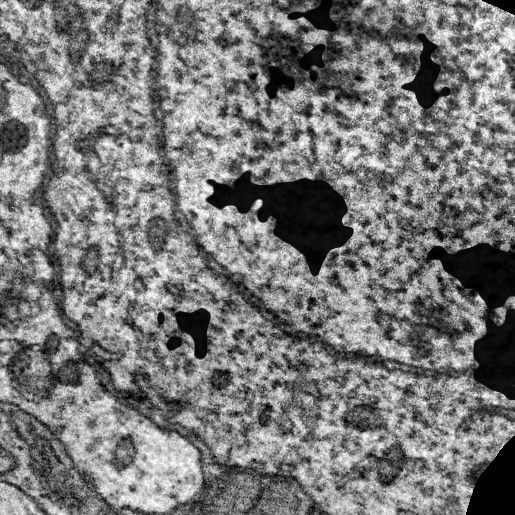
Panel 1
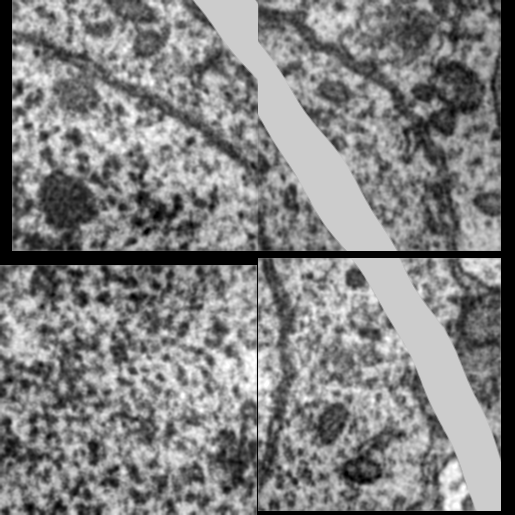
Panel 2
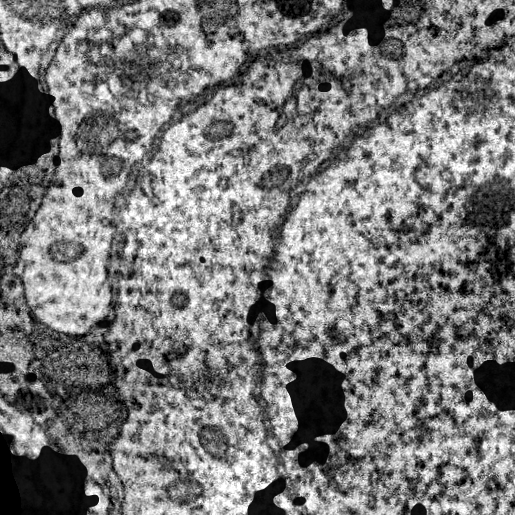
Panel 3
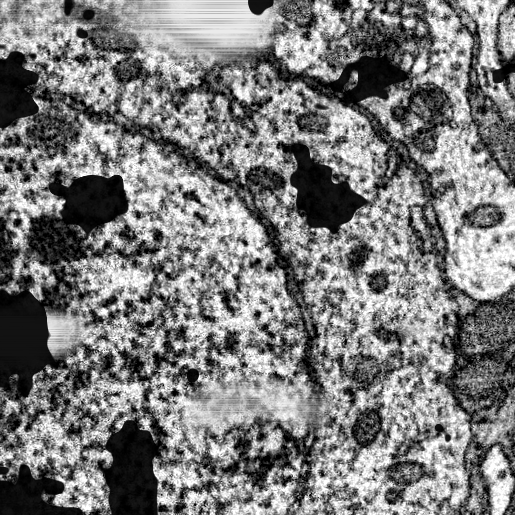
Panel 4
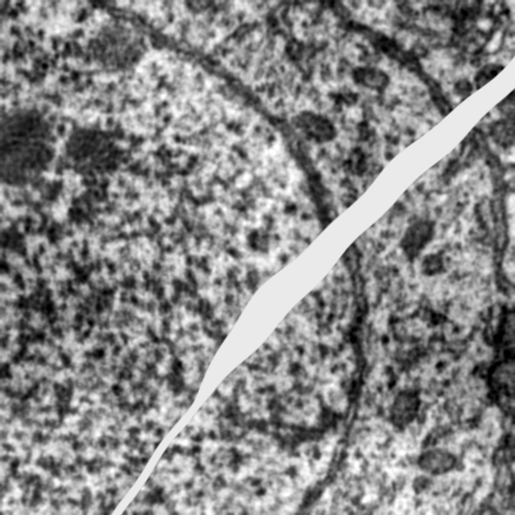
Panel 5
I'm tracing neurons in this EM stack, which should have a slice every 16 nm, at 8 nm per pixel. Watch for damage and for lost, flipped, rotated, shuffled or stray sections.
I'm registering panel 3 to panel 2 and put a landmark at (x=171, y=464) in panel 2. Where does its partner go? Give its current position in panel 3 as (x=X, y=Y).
(x=401, y=466)

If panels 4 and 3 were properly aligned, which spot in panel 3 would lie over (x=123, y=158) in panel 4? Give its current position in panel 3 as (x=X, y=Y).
(x=409, y=135)

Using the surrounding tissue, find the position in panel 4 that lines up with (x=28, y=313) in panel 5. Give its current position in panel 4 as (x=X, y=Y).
(x=3, y=403)

